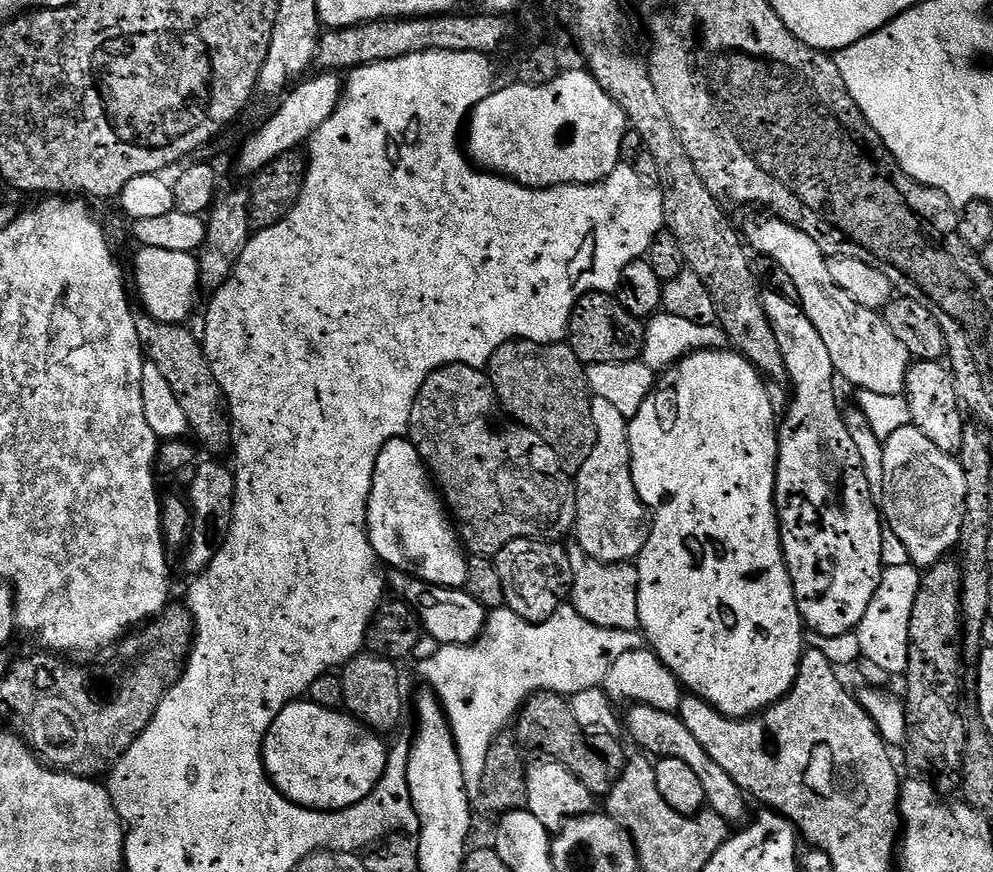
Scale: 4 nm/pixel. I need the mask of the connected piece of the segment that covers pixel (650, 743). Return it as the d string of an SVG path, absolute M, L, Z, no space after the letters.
M632 704L629 709L626 732L628 730L633 742L640 747L637 749L643 750L652 758L678 758L678 762L686 762L686 766L690 766L690 770L694 770L698 782L702 782L702 790L706 790L705 805L709 809L713 808L716 811L713 813L719 819L725 820L728 825L736 826L744 815L746 815L745 817L749 815L749 797L737 786L734 778L730 778L730 774L726 774L726 770L722 770L722 766L718 766L718 762L714 762L714 758L710 758L710 754L706 754L706 750L694 738L694 734L690 734L690 730L686 730L686 726L677 713L654 710L645 704Z

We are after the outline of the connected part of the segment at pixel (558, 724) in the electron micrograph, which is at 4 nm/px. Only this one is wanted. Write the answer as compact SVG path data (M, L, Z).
M533 692L524 702L515 721L514 735L525 749L541 752L541 757L566 766L590 790L593 797L607 797L609 790L622 778L626 763L624 748L615 735L601 735L600 752L588 741L589 733L576 721L571 703L557 692Z

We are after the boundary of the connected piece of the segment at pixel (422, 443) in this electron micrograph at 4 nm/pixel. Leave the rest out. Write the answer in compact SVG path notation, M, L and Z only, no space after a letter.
M471 363L448 364L445 368L434 370L426 378L412 407L406 433L434 477L463 547L476 558L495 558L502 546L515 540L560 542L567 532L569 535L576 527L576 486L573 477L564 471L554 450L550 450L550 446L533 428L492 428L496 412L496 391L487 371L474 368Z

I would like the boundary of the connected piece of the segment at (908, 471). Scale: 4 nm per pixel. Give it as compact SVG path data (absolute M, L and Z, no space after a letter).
M914 427L897 430L890 438L883 441L884 453L880 456L880 488L878 484L878 504L882 509L882 520L887 531L896 535L898 543L904 547L909 561L920 570L927 570L939 560L945 559L948 552L960 543L962 530L962 514L966 506L966 474L962 470L959 459L948 452L943 452L941 445L935 440L926 438L922 430Z

